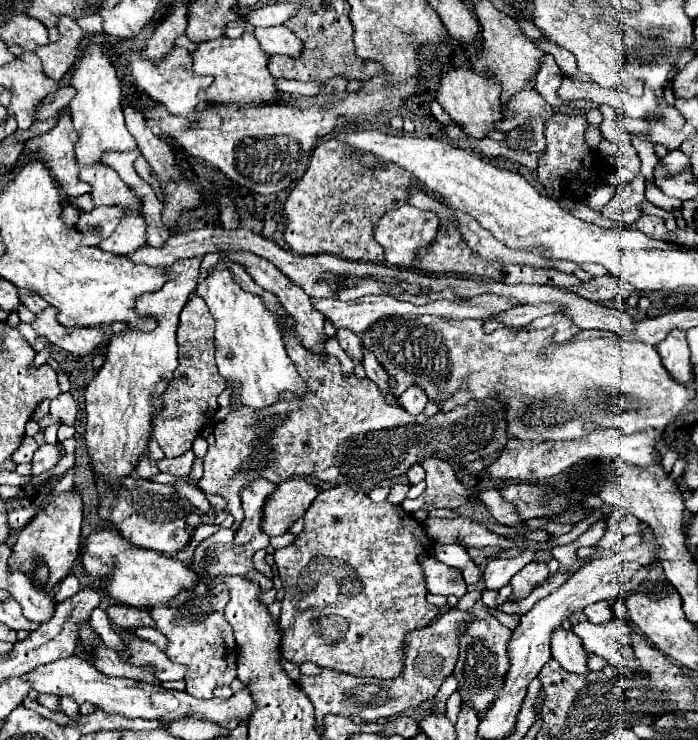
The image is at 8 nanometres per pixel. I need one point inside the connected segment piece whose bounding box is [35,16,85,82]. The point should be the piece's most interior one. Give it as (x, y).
(58, 57)

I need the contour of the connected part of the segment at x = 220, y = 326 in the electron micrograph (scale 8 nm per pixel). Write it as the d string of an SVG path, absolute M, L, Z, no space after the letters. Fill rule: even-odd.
M211 270L203 282L197 284L197 296L205 300L215 318L215 360L219 374L227 380L231 388L241 386L241 404L251 408L265 408L277 400L279 392L293 392L301 396L305 392L305 382L299 378L291 358L285 354L281 332L277 328L277 314L257 298L257 294L249 294L239 290L237 282L229 270Z

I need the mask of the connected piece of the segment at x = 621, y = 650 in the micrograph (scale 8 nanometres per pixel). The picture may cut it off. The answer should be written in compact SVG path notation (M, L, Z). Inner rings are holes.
M613 618L605 624L579 622L579 624L573 624L571 628L581 638L581 644L585 646L587 652L595 652L603 656L609 664L641 670L631 646L630 635L633 631L629 630L627 622Z

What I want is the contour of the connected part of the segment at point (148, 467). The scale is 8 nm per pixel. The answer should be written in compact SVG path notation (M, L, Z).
M140 461L135 466L135 472L137 475L143 479L149 479L152 476L160 473L159 469L153 462L149 461Z

